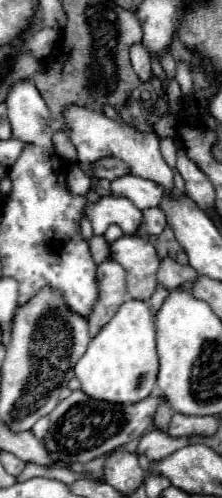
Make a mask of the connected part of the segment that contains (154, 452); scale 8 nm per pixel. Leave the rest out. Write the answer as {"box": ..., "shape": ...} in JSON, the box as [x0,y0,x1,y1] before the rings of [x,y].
{"box":[135,430,189,462],"shape":[[[151,430],[141,436],[135,454],[137,456],[145,454],[151,462],[157,462],[157,460],[171,456],[173,452],[177,452],[179,448],[183,448],[187,444],[189,444],[189,440],[185,440],[185,438],[171,438],[169,434],[163,434],[159,430]]]}

